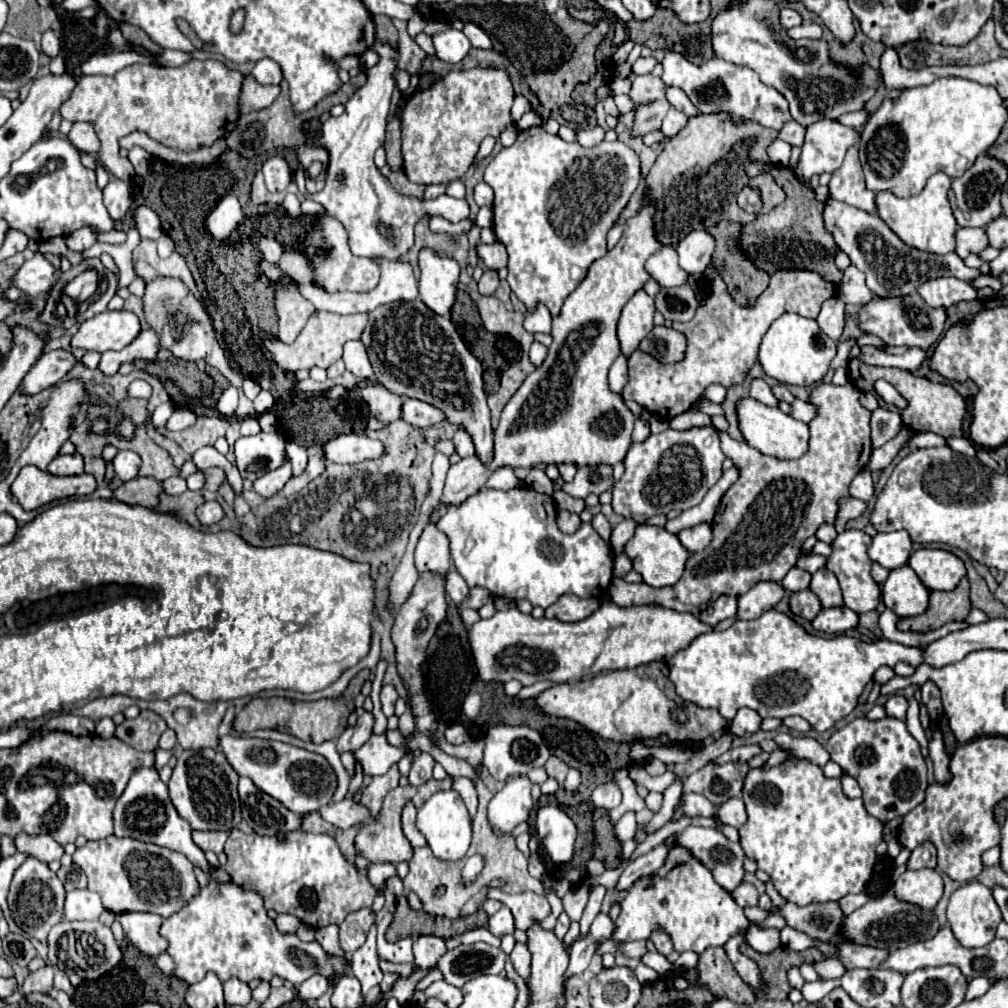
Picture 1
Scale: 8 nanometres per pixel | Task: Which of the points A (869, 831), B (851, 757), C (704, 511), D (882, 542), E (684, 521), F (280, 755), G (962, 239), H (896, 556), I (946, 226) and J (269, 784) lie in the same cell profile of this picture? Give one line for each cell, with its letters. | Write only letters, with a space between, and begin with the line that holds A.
A
B
C E
D H
F J
G
I

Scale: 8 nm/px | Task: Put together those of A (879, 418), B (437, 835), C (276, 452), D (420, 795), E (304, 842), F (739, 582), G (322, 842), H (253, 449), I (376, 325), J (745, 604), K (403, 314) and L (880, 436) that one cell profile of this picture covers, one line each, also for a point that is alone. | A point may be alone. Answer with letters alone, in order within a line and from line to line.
A L
B
C H
D
E G
F
I K
J

